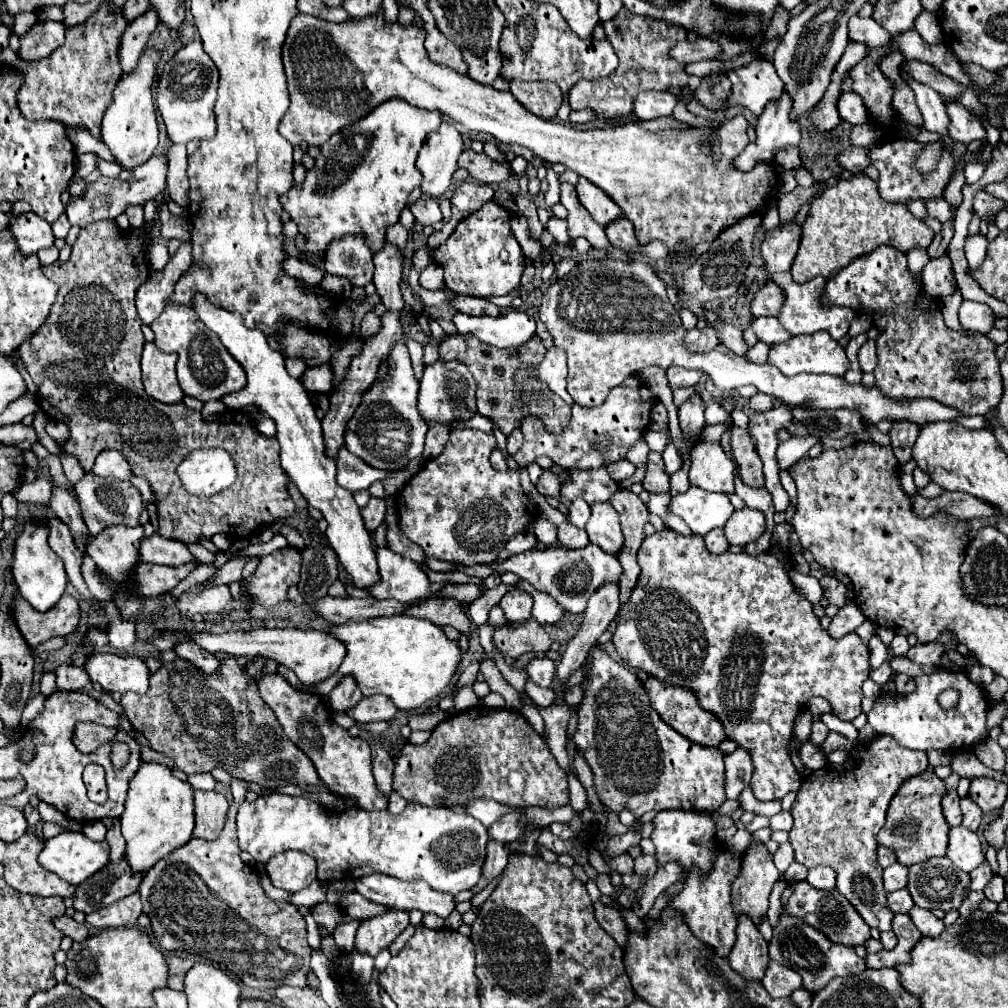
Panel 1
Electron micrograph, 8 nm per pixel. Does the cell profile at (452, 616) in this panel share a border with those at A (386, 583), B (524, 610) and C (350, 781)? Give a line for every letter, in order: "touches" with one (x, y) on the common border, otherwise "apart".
A: touches (426, 599)
B: apart
C: apart

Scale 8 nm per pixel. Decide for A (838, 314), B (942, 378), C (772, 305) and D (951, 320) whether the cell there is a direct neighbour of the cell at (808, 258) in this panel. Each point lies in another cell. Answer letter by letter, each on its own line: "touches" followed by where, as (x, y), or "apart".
A: touches (808, 279)
B: touches (867, 254)
C: apart
D: apart

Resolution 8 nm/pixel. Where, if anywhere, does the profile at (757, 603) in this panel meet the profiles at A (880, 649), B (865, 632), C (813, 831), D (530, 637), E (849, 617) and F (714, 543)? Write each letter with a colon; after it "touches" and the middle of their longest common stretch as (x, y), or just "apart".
A: touches (869, 658)
B: touches (862, 640)
C: touches (800, 784)
D: apart
E: touches (836, 637)
F: touches (710, 551)

